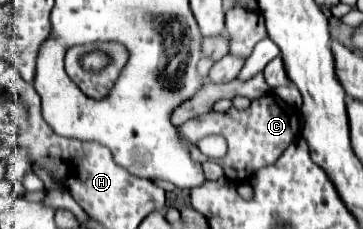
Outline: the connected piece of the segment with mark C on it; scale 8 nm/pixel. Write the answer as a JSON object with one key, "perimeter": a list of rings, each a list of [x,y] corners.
{"perimeter":[[[264,95],[252,101],[252,105],[244,111],[230,107],[224,113],[216,113],[216,111],[208,111],[204,115],[192,117],[186,123],[176,127],[178,135],[182,139],[186,139],[190,143],[192,149],[192,159],[198,163],[204,163],[206,157],[198,151],[196,143],[198,139],[218,133],[228,141],[228,153],[226,157],[218,159],[218,163],[224,167],[224,173],[230,181],[244,181],[248,177],[252,177],[258,169],[262,169],[264,165],[272,165],[278,161],[278,157],[286,151],[286,147],[296,141],[296,137],[300,135],[300,115],[294,107],[286,105],[284,101],[280,101],[274,95]]]}

